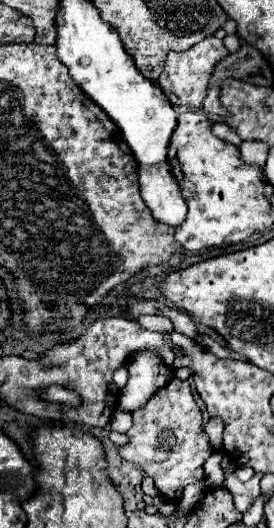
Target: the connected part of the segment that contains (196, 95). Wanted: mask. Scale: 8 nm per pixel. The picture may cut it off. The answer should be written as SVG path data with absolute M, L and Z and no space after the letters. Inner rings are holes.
M210 36L202 42L198 42L196 46L192 46L186 52L170 52L168 58L166 58L164 72L158 78L158 84L174 106L182 104L182 106L188 106L188 108L200 108L204 98L206 98L206 90L208 90L208 84L210 84L212 70L220 60L224 60L224 56L228 56L228 50L222 44L222 40L218 40L216 36Z

